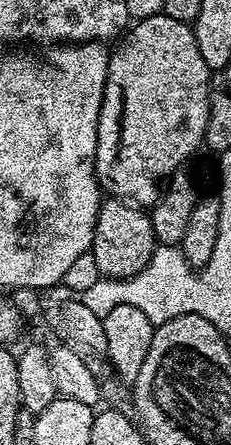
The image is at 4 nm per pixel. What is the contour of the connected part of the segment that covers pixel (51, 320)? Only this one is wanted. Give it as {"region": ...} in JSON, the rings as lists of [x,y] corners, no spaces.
{"region":[[[64,284],[48,286],[38,293],[39,310],[48,328],[64,346],[71,348],[97,379],[100,386],[102,403],[108,408],[123,413],[128,418],[136,415],[132,389],[114,373],[108,360],[107,338],[104,319],[95,316],[91,308],[83,304],[81,298]]]}

